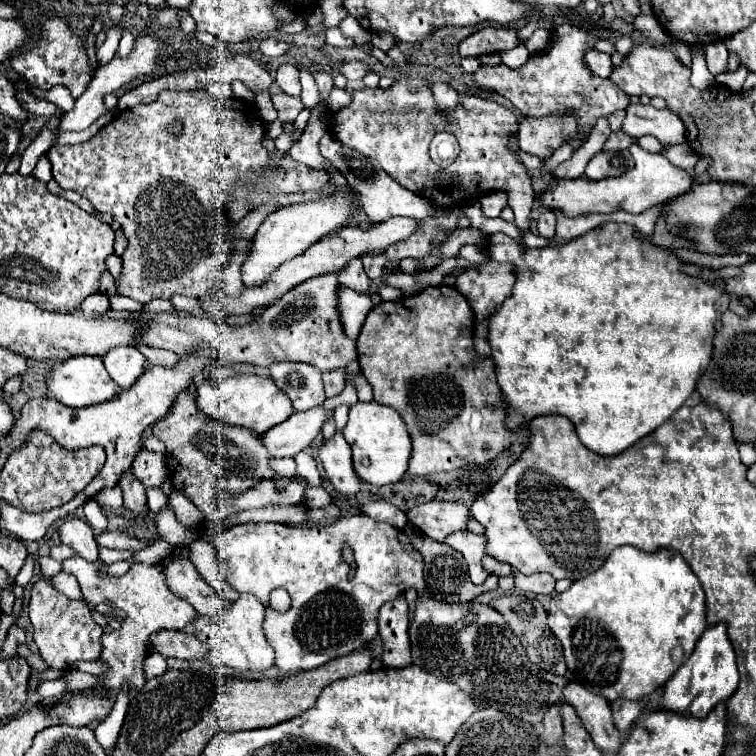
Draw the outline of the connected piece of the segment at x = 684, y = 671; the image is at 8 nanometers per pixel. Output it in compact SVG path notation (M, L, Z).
M631 545L613 549L595 573L551 599L547 625L563 645L571 681L607 701L637 701L673 675L665 683L663 707L707 717L717 703L735 693L739 683L727 625L707 627L703 587L673 549L653 553Z

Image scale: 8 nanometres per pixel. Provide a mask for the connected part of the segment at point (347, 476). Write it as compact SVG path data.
M337 431L329 441L323 441L319 445L319 459L327 471L329 481L335 485L335 489L347 495L355 505L355 493L359 491L361 479L353 469L351 445L345 441L341 431Z

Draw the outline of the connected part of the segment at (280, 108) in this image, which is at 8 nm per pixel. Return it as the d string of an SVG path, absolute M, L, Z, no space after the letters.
M279 91L279 93L273 93L271 99L273 99L273 105L275 105L277 113L279 113L281 123L295 121L297 115L303 111L303 103L301 103L299 97L291 97L291 95Z

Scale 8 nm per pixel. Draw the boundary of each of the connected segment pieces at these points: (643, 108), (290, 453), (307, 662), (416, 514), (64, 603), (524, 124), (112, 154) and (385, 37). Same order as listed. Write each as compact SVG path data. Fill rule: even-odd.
M629 105L623 121L623 131L631 137L653 135L663 141L685 141L685 125L677 113L669 109L655 109L653 105Z
M315 407L303 413L293 413L281 425L275 425L259 439L271 457L295 457L301 449L309 447L321 433L323 421L331 413L323 407Z
M367 515L341 517L325 527L289 527L283 523L235 525L223 535L213 537L211 543L215 545L217 557L223 563L221 573L225 581L231 583L239 593L257 595L265 605L265 635L275 649L275 665L283 671L309 671L331 659L365 647L377 635L379 607L405 591L411 623L414 619L417 591L427 593L423 579L423 557L417 549L411 547L405 531L397 531L387 523L377 523ZM345 545L355 553L355 573L351 573L351 567L341 557ZM275 587L287 589L291 597L291 607L283 613L271 609L269 605L269 597Z
M429 501L407 511L409 525L435 541L445 541L447 535L467 529L471 519L473 517L469 507L465 507L459 501L455 503Z
M41 575L39 581L31 587L31 601L29 601L29 615L33 623L33 639L39 647L41 659L49 665L49 669L67 669L75 663L71 661L95 661L99 657L99 637L103 629L93 621L91 611L85 601L71 601L63 593L55 591L51 579Z
M551 113L549 117L525 117L519 123L519 145L537 157L551 157L557 147L577 133L575 113Z
M197 89L197 91L161 91L159 99L155 103L149 105L135 105L131 109L119 111L115 115L115 119L103 127L95 137L91 137L89 141L81 143L81 145L53 145L47 151L47 157L53 165L53 179L63 187L63 189L71 189L81 193L83 197L87 197L91 201L91 205L101 211L101 213L109 213L113 215L115 221L121 223L121 229L125 231L125 237L129 241L127 251L123 253L121 261L123 261L123 279L117 287L117 293L131 297L139 303L147 303L153 299L169 299L171 295L185 295L185 297L203 297L205 293L209 293L213 287L223 287L221 281L221 271L229 265L233 251L225 251L225 253L213 253L213 249L231 249L231 245L235 243L233 239L229 239L229 233L233 231L235 223L229 221L227 211L225 211L225 197L231 197L239 187L245 187L245 183L249 183L251 179L257 179L259 175L263 175L271 163L273 163L273 155L271 151L267 151L263 147L263 137L265 137L265 123L259 115L259 109L255 107L255 103L249 101L241 101L241 99L227 99L227 101L219 101L215 97L211 97L207 91ZM179 121L181 123L181 133L171 133L169 131L169 123Z
M373 31L371 33L371 45L375 47L381 47L385 53L397 43L397 39L391 35L391 33L379 33L379 31Z

